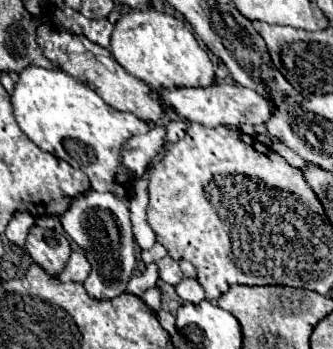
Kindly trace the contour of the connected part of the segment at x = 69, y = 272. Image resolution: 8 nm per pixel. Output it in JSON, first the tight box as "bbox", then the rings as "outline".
{"bbox":[54,249,90,283],"outline":[[[78,249],[78,251],[72,251],[72,255],[66,261],[66,267],[54,277],[62,283],[68,283],[68,281],[80,281],[82,283],[88,277],[88,273],[90,273],[90,263],[86,261],[84,253]]]}

